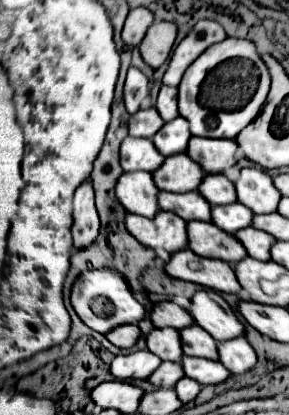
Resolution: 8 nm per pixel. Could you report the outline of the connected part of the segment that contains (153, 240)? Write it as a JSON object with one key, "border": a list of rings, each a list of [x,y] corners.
{"border":[[[160,210],[154,218],[142,218],[136,214],[126,214],[126,230],[148,248],[164,248],[174,254],[188,248],[186,242],[186,222],[176,214]]]}

